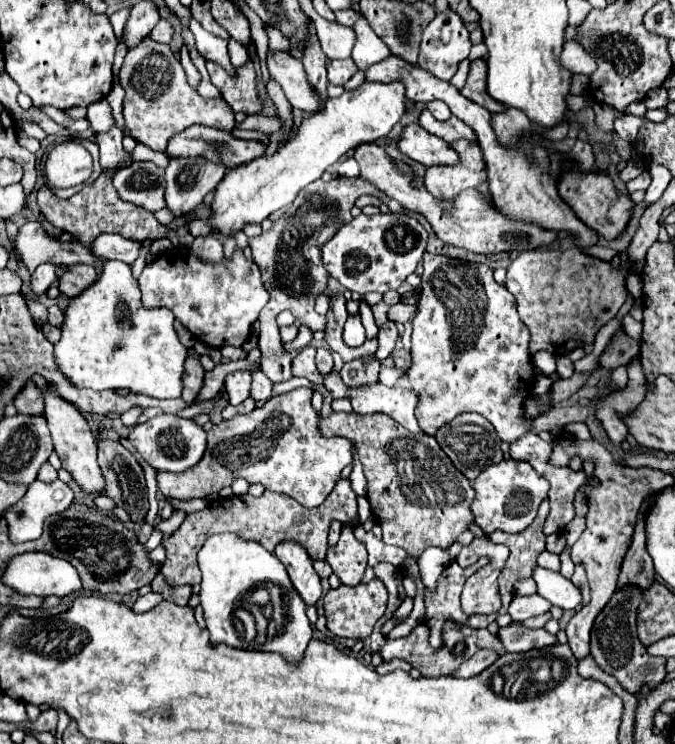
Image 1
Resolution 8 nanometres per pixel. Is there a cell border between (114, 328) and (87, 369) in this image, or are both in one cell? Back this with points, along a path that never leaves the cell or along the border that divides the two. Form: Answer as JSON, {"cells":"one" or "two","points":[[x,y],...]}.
{"cells":"one","points":[[87,366]]}

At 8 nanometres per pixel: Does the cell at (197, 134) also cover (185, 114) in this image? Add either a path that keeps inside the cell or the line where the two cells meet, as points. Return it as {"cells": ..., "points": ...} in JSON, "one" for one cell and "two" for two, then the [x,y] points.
{"cells":"two","points":[[164,151],[171,137],[175,136],[175,133],[183,132],[191,125],[210,125],[212,128],[231,130]]}

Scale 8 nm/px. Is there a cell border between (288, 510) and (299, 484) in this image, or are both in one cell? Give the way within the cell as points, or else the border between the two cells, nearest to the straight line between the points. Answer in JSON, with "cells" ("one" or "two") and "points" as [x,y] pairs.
{"cells":"two","points":[[267,490],[286,493],[289,497],[292,497],[292,500],[298,501],[303,507],[315,508],[321,505]]}

